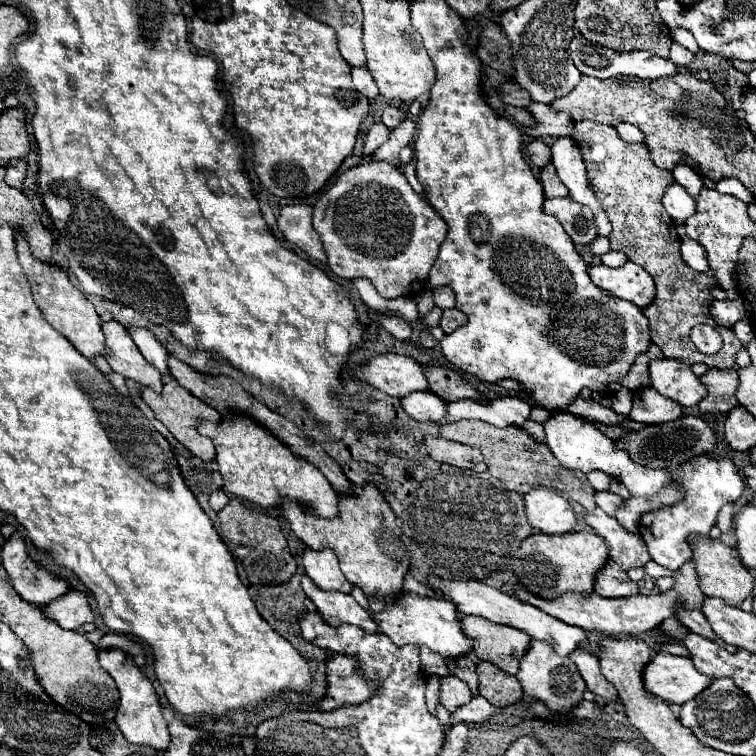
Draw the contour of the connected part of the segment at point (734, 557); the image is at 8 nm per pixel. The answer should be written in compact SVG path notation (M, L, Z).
M693 536L691 544L693 544L693 560L695 560L697 572L701 576L701 590L705 592L705 596L721 598L725 604L737 606L737 608L743 604L743 600L747 600L749 596L753 596L755 578L741 564L739 554L737 554L735 548L725 546L721 540L703 538L703 536Z

